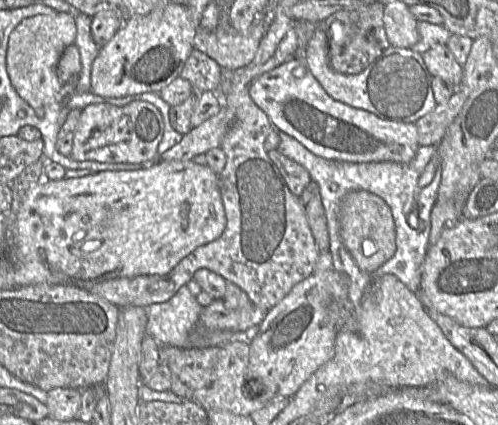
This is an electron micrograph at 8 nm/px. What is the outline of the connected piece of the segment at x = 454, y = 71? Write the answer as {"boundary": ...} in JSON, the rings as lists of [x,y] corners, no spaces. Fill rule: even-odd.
{"boundary":[[[437,44],[422,53],[423,60],[430,74],[440,77],[447,83],[460,86],[463,78],[463,66],[455,59],[446,44]]]}

